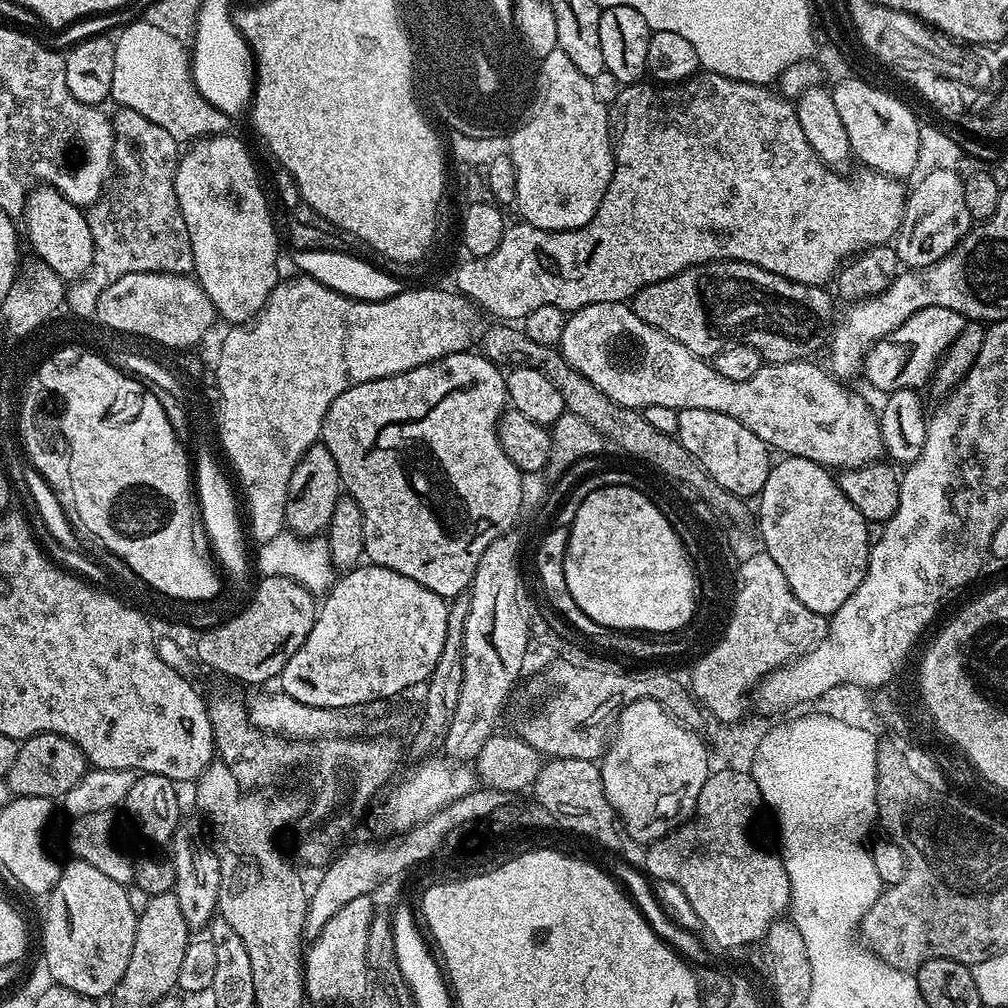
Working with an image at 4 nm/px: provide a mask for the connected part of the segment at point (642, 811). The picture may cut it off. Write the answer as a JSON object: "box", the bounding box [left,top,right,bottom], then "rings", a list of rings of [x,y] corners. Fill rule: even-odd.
{"box":[598,700,708,846],"rings":[[[656,700],[625,704],[614,721],[614,731],[598,761],[600,777],[619,823],[624,823],[629,838],[641,846],[662,839],[677,827],[680,807],[687,800],[695,801],[706,782],[708,752],[692,732]]]}

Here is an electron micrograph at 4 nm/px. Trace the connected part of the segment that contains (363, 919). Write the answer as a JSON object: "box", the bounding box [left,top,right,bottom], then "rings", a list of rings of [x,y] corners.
{"box":[302,895,373,1004],"rings":[[[371,895],[354,898],[354,902],[346,902],[346,906],[322,926],[322,934],[307,945],[302,967],[304,990],[309,1001],[341,1000],[344,1004],[360,1004],[365,999],[368,994],[367,939],[373,913]]]}

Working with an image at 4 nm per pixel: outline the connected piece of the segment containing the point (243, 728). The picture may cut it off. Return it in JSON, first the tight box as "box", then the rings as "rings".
{"box":[208,696,301,790],"rings":[[[224,696],[221,700],[211,701],[208,704],[208,717],[212,723],[219,759],[230,766],[230,774],[234,774],[241,789],[264,790],[267,784],[275,782],[276,776],[282,775],[300,760],[301,745],[282,735],[256,728],[248,719],[248,710],[242,700],[240,702],[232,696]]]}

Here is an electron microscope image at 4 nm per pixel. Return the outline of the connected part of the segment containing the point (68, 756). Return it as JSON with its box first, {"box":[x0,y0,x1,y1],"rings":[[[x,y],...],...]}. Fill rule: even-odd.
{"box":[6,732,89,798],"rings":[[[39,732],[21,743],[18,759],[14,761],[14,766],[10,766],[6,779],[9,793],[15,797],[62,798],[74,790],[74,786],[78,786],[80,779],[89,770],[89,762],[78,745],[53,732]]]}

